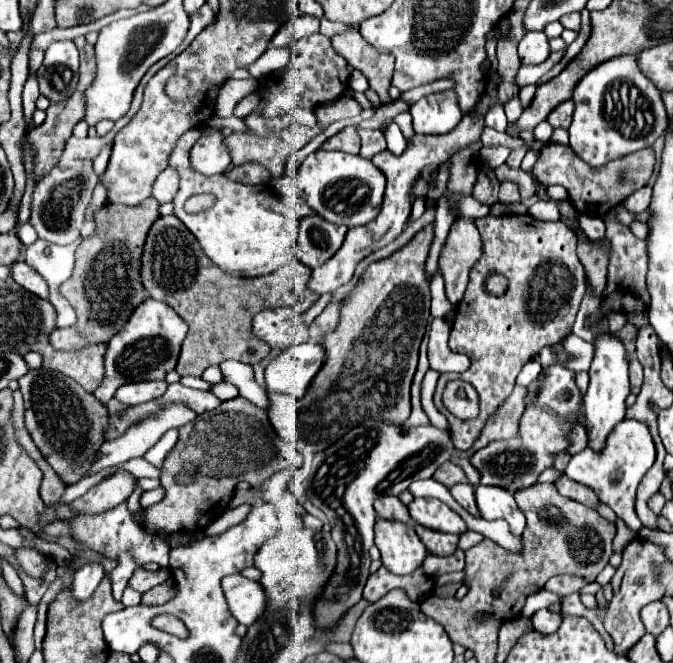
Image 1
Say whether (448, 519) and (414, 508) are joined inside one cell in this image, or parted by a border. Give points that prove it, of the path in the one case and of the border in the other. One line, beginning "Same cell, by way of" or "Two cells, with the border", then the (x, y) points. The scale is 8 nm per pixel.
Same cell, by way of (424, 518)

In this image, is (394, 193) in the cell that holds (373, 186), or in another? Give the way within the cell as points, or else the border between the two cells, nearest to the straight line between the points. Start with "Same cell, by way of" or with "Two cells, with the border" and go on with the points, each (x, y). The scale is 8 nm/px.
Two cells, with the border (348, 228), (370, 223), (379, 214), (380, 204), (383, 202), (386, 187), (386, 177), (380, 169), (373, 165), (372, 160)

